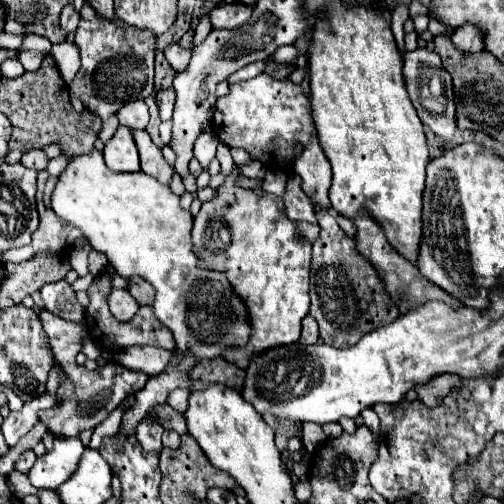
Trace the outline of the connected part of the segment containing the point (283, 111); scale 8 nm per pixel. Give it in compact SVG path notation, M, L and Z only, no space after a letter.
M263 72L251 80L231 84L231 92L217 100L211 132L215 132L223 144L243 148L253 160L261 162L269 170L281 170L293 166L297 158L295 148L305 148L315 128L311 122L309 98L303 88L293 84L289 78L277 80Z

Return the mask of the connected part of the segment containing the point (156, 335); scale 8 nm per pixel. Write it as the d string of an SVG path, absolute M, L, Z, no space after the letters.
M107 266L107 270L103 270L99 276L95 276L91 286L87 288L87 294L91 298L89 306L85 308L85 326L87 326L89 338L101 350L107 350L107 352L113 352L113 354L123 350L123 348L127 348L127 346L135 346L135 344L151 344L151 346L159 346L159 348L171 350L173 348L173 336L163 324L159 324L159 320L155 320L155 314L153 314L151 306L139 308L135 318L129 320L129 322L115 320L115 316L109 312L109 306L107 306L107 296L111 292L111 276L113 276L113 268Z

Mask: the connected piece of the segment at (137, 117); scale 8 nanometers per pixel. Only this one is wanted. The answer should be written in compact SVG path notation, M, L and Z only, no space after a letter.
M133 100L117 112L117 118L119 118L119 124L123 124L131 130L145 130L145 126L149 122L147 104L143 100Z

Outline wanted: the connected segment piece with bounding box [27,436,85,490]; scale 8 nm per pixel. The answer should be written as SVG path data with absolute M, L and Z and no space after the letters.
M55 438L55 446L45 456L37 458L33 468L27 472L29 482L39 490L55 490L63 484L77 468L85 446L79 438Z

